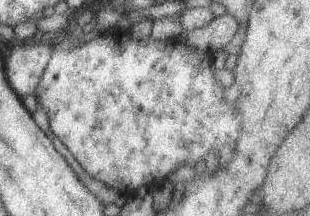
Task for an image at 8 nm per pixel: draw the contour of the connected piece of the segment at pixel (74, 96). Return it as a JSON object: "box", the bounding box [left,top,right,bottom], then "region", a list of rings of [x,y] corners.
{"box":[34,28,242,197],"region":[[[119,28],[109,33],[97,33],[92,40],[86,41],[86,43],[82,43],[79,37],[73,40],[71,34],[60,33],[54,37],[53,44],[50,61],[48,61],[46,71],[40,78],[40,83],[38,83],[34,94],[48,117],[50,129],[52,129],[56,137],[62,139],[62,143],[70,149],[70,153],[76,157],[76,161],[80,163],[82,169],[90,177],[100,181],[100,183],[104,183],[108,187],[112,187],[112,189],[116,189],[116,191],[120,191],[122,196],[129,197],[134,195],[140,187],[148,187],[150,185],[154,189],[160,183],[163,183],[170,173],[180,169],[182,165],[194,165],[194,163],[206,159],[210,149],[214,153],[220,151],[220,159],[228,161],[228,159],[234,157],[236,141],[238,141],[238,135],[240,135],[240,129],[242,129],[240,115],[238,115],[238,109],[224,99],[224,87],[214,79],[213,53],[194,49],[194,47],[186,45],[181,39],[154,41],[154,39],[149,37],[147,40],[137,40],[132,37],[130,31]]]}

